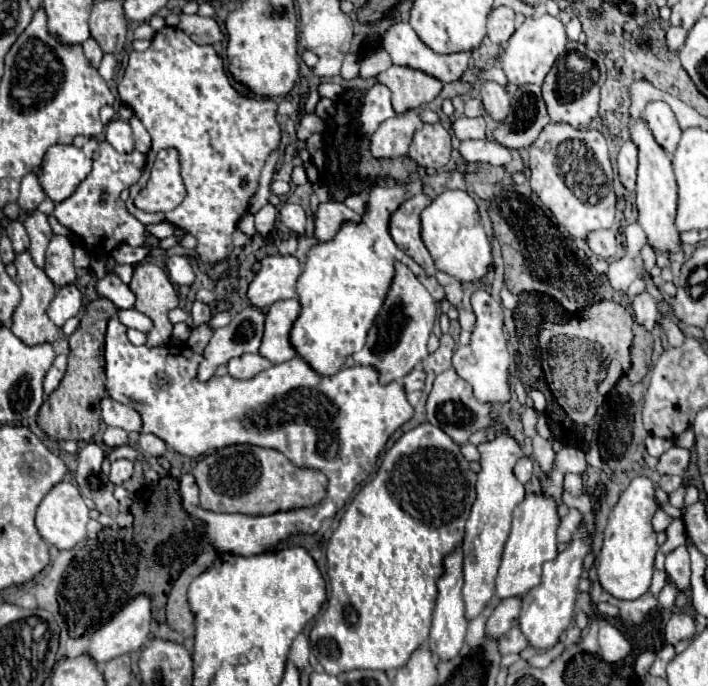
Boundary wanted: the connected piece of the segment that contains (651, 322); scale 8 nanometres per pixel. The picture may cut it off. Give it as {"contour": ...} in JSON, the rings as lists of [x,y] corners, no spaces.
{"contour":[[[647,290],[633,298],[633,310],[635,310],[635,318],[641,326],[645,326],[647,330],[655,328],[655,324],[657,324],[657,306],[655,306],[653,296]]]}

